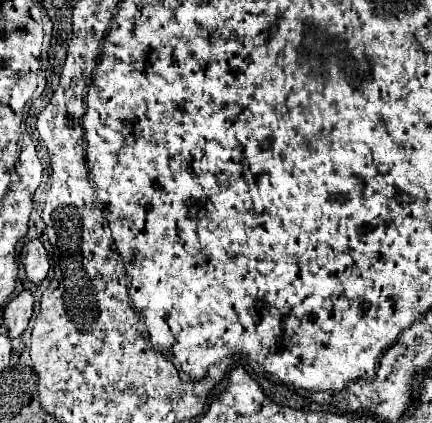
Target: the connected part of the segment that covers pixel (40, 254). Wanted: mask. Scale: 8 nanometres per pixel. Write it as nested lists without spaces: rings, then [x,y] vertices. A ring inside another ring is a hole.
[[[30,239],[22,251],[20,251],[20,261],[26,269],[26,277],[40,285],[42,279],[48,275],[48,269],[50,269],[50,257],[48,257],[48,251],[44,249],[44,243],[40,239]]]

